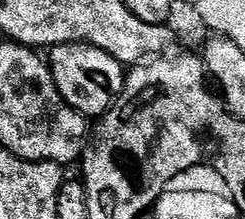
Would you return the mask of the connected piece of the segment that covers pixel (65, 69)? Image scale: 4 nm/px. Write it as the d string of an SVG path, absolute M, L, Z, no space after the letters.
M76 43L73 45L56 45L50 50L49 64L55 86L59 89L67 104L72 105L75 112L83 114L87 119L99 119L115 103L115 98L123 91L125 69L113 55L95 45Z

